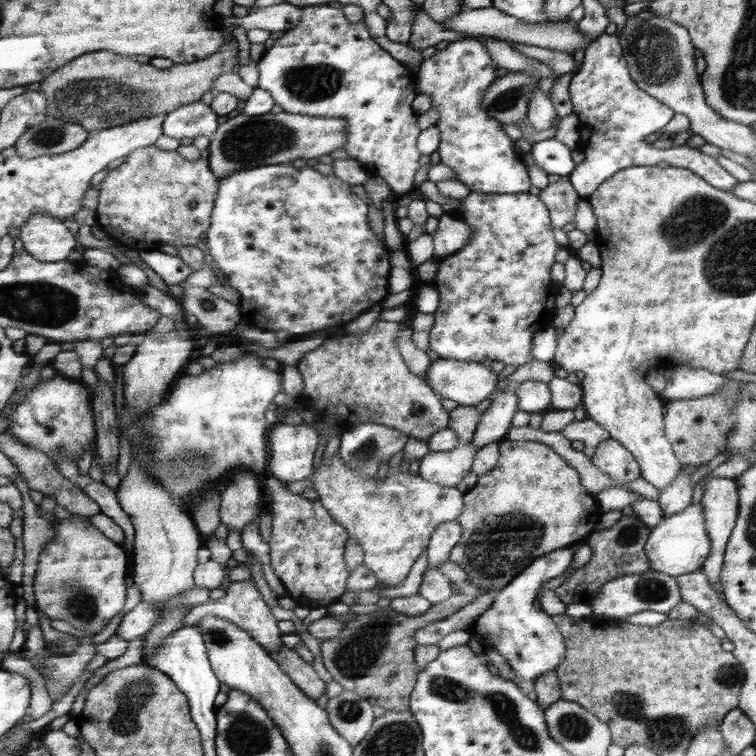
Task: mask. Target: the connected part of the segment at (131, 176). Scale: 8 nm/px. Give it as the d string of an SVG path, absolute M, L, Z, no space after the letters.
M154 145L132 151L126 156L126 162L110 171L99 184L101 193L96 210L96 226L101 235L138 251L159 249L164 244L170 244L177 249L181 246L197 246L200 236L211 226L215 198L219 192L218 180L207 160L202 158L190 162L176 151L164 151Z

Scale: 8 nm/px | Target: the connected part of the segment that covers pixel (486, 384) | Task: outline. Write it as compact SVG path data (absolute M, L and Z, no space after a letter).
M438 359L432 361L425 370L426 384L441 398L454 400L459 406L473 406L489 398L497 386L498 374L480 362L459 361L456 359Z

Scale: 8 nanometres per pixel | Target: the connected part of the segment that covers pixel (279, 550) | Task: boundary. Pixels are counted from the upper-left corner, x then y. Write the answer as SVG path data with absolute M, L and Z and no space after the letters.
M274 476L265 477L262 484L272 516L272 569L284 589L297 606L315 609L339 602L340 596L346 592L346 580L350 574L344 562L344 544L349 540L344 525L335 521L318 500L309 501L294 495L286 483Z

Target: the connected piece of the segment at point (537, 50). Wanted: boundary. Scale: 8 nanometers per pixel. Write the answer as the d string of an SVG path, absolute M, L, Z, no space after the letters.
M510 43L510 46L521 54L544 63L544 65L552 69L554 75L563 76L568 72L576 74L582 68L582 64L577 64L573 56L562 52L555 52L537 46L528 46L522 43Z

